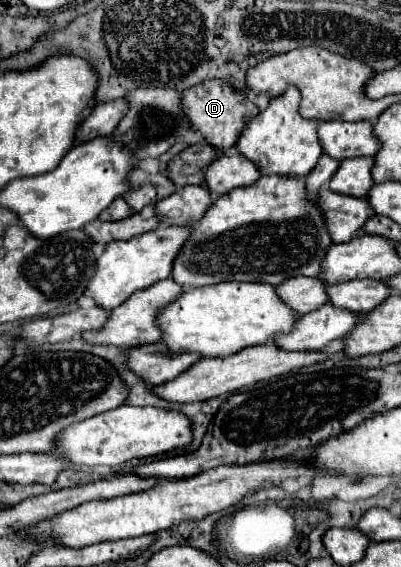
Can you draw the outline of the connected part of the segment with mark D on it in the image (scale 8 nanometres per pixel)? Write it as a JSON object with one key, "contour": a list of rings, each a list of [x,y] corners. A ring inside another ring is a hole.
{"contour":[[[205,80],[185,90],[181,96],[181,108],[185,110],[185,116],[189,118],[191,128],[195,132],[201,132],[205,142],[219,152],[225,152],[231,146],[235,146],[243,126],[259,114],[259,108],[243,92],[235,92],[223,80]]]}

